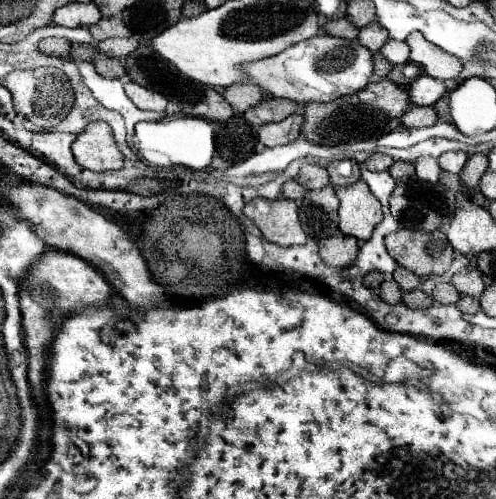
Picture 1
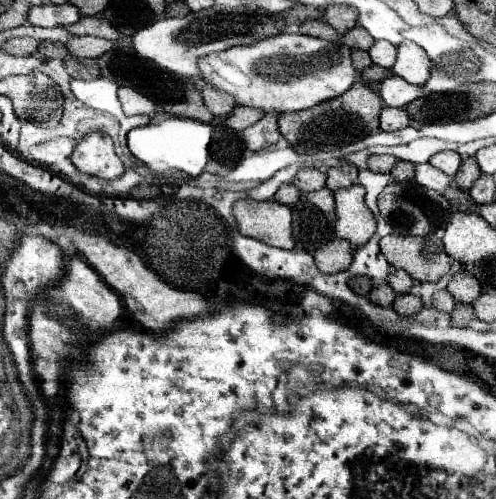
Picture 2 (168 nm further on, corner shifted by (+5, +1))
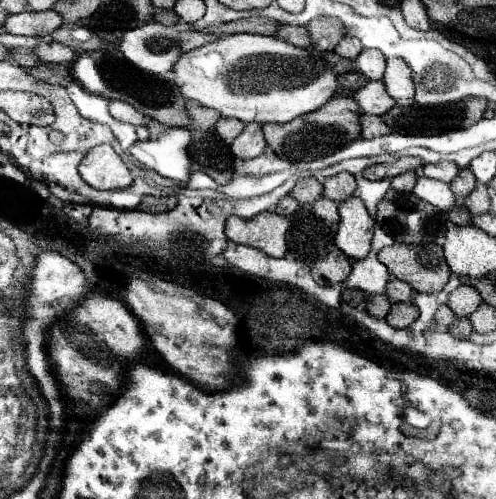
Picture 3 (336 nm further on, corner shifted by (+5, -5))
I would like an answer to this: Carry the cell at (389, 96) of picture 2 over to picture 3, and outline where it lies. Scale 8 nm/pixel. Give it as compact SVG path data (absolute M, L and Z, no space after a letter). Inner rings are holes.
M382 80L368 82L364 88L356 90L354 100L360 104L362 114L374 114L374 116L382 116L396 106L396 100L390 100L390 96L386 96L386 86L382 84Z

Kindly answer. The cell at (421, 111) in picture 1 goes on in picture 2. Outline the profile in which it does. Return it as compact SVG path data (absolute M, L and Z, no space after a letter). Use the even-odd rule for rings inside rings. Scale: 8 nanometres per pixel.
M384 108L380 112L380 130L386 130L386 132L392 132L392 130L400 130L400 128L406 128L410 126L410 118L406 114L404 108Z

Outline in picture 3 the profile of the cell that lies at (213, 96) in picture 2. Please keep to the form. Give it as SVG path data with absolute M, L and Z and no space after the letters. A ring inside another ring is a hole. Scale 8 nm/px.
M192 100L186 102L186 108L188 108L190 118L204 128L214 128L214 124L220 120L220 116L218 116L218 112L214 112L214 108L202 108L202 104L194 104Z

